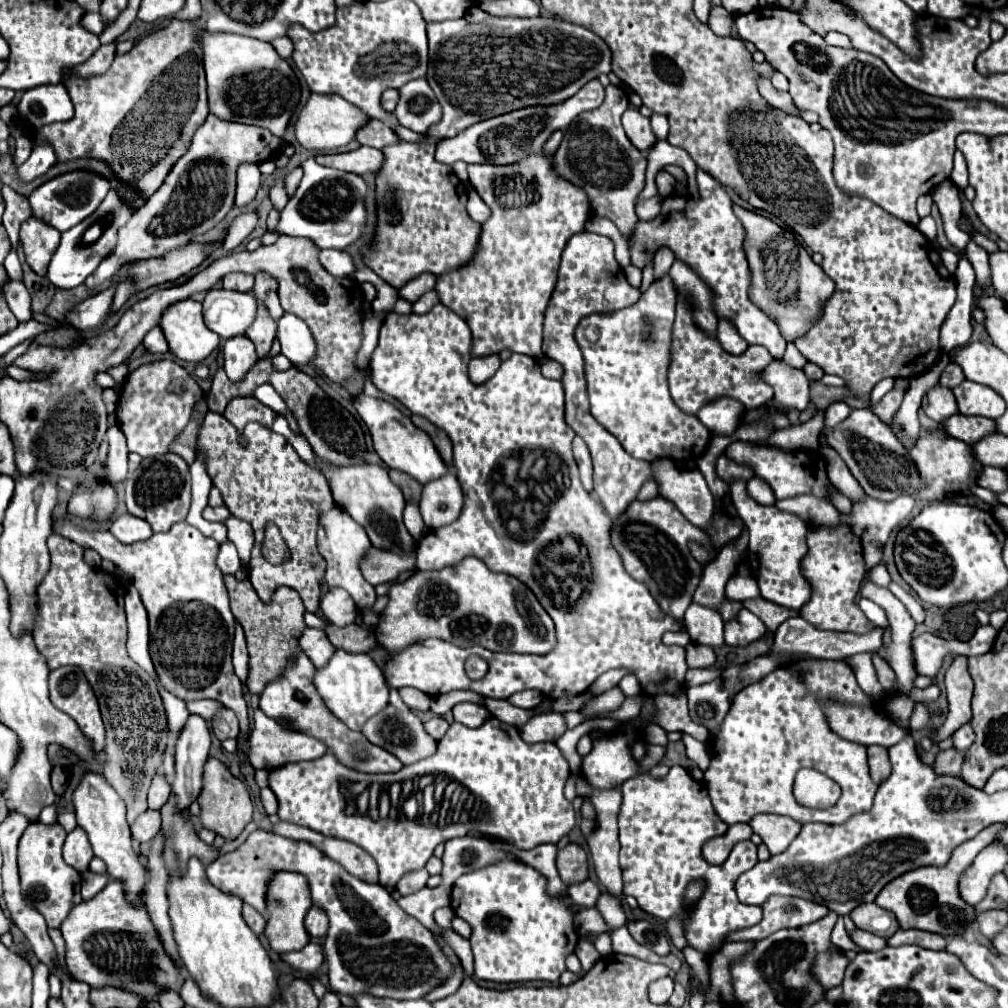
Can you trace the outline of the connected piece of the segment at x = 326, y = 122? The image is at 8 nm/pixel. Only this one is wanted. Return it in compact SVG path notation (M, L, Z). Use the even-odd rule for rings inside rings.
M312 93L308 103L302 107L298 121L294 125L294 133L296 133L296 141L312 151L320 151L320 149L336 149L336 147L344 147L354 139L354 131L358 131L358 127L362 123L366 123L366 115L362 115L362 111L358 111L356 107L350 107L350 103L346 103L344 99L338 99L338 95L318 95Z

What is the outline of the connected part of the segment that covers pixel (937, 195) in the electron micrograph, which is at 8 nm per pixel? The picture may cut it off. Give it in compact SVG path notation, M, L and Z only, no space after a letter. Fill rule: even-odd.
M950 181L940 183L940 185L932 191L932 199L934 199L934 203L936 203L938 209L940 209L940 215L942 215L942 221L944 221L944 231L946 231L950 243L964 251L970 235L964 233L964 231L958 227L958 219L960 219L960 215L962 215L958 189L956 189L954 183L950 183Z

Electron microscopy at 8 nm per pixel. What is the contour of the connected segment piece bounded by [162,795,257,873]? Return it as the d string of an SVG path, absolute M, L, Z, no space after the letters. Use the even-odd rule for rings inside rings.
M170 795L170 801L162 809L162 827L166 827L164 861L170 873L186 871L186 863L190 857L198 857L204 865L208 865L220 853L236 850L246 841L250 833L257 830L256 824L252 821L235 840L227 840L219 849L208 847L198 839L198 835L192 829L192 823L184 821L182 813L174 813L174 795Z

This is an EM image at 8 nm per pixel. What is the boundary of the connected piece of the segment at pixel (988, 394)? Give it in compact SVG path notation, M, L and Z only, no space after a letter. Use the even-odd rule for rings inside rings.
M964 381L952 391L958 403L958 411L962 415L980 415L980 417L996 419L1004 413L1004 407L1006 407L1004 399L986 385Z

